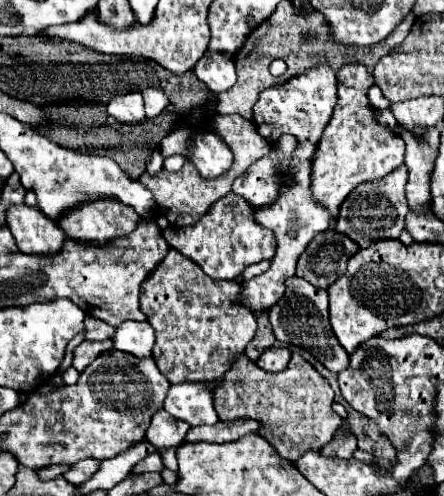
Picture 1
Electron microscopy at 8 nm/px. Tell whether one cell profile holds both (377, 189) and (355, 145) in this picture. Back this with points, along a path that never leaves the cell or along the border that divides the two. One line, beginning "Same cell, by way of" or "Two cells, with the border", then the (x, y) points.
Two cells, with the border (336, 229), (340, 206), (359, 185), (362, 185), (364, 182), (382, 179), (386, 174), (396, 170), (396, 168), (399, 168), (404, 163)

